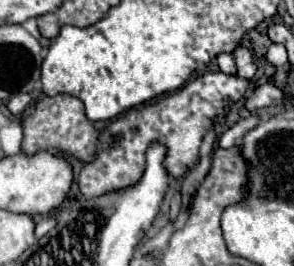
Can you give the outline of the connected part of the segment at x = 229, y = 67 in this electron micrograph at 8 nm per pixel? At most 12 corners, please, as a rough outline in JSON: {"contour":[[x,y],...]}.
{"contour":[[217,54],[217,64],[221,72],[235,74],[237,72],[233,56]]}

